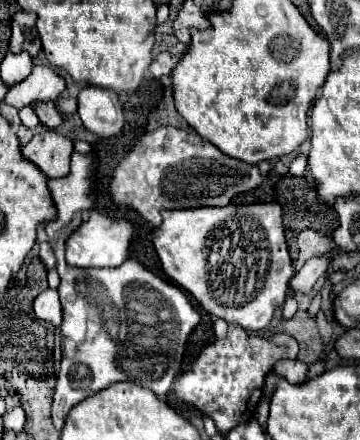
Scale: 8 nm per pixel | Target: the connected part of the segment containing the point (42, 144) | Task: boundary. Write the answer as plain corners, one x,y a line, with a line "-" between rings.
45,130
35,134
27,146
23,146
23,154
39,166
47,178
63,178
69,174
69,156
73,152
73,144
67,136

